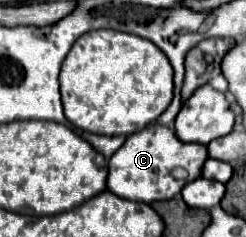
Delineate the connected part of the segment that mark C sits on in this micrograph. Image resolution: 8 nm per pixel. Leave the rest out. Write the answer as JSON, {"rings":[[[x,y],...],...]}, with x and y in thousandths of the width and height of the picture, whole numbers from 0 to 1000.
{"rings":[[[614,523],[589,549],[533,565],[508,608],[451,658],[435,793],[484,835],[541,852],[614,861],[638,844],[687,844],[728,819],[760,768],[785,768],[817,743],[841,667],[841,616],[744,608],[687,532]]]}

